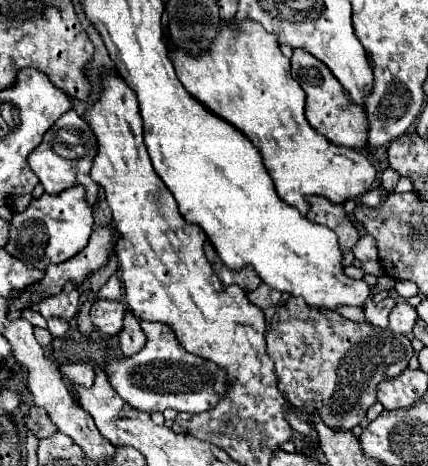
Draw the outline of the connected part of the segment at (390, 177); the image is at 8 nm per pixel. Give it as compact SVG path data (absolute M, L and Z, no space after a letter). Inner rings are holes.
M388 168L384 174L382 174L382 186L384 186L384 192L386 194L392 194L394 192L394 186L396 186L396 182L398 182L398 174L396 172L392 172L392 168Z

